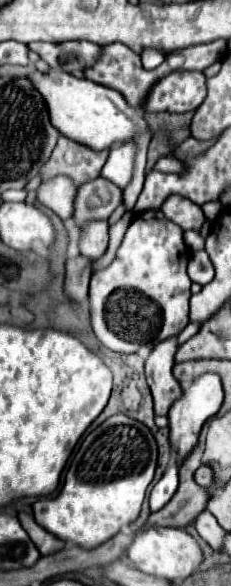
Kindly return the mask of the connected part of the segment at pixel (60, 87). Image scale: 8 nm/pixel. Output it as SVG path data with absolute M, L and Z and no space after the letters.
M55 72L43 74L41 80L33 80L35 88L43 94L51 124L67 138L91 148L91 150L109 150L113 146L121 146L125 142L131 142L135 136L149 132L147 120L127 104L121 92L95 84L85 78L75 78L67 72Z

